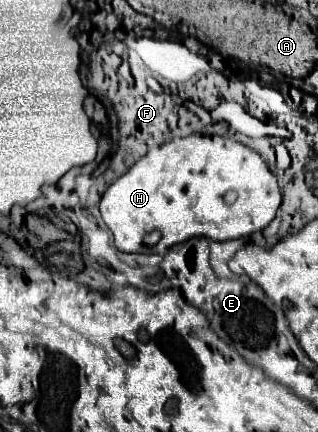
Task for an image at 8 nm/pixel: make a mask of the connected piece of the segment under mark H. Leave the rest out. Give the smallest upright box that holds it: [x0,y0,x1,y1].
[101,135,281,253]

